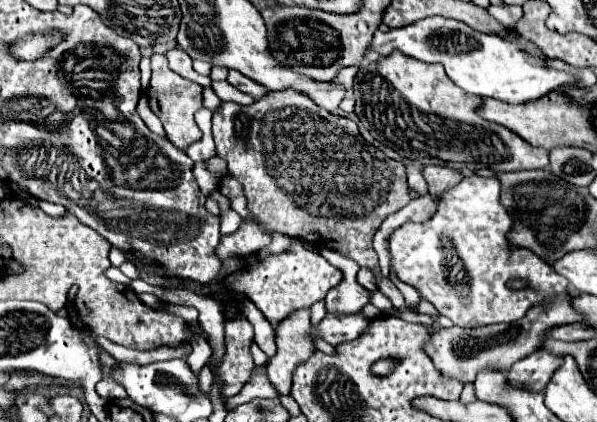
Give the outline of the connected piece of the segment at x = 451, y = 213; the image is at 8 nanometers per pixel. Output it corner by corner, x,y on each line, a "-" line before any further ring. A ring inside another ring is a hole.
471,175
465,177
457,187
447,191
437,205
435,215
425,223
405,223
399,229
391,233
389,247
393,255
393,269
397,277
409,285
413,285
421,297
431,301
439,315
449,317
459,327
479,327
489,323
513,323
525,313
541,305
549,299
555,299
557,295
565,293
569,287
569,281
553,271
549,263
545,263
539,255
533,255
533,251
525,247
513,247
507,243
509,233
513,231
511,215
501,207
499,201
501,193
501,181
495,177
479,177
-
511,281
525,281
525,287
511,289

